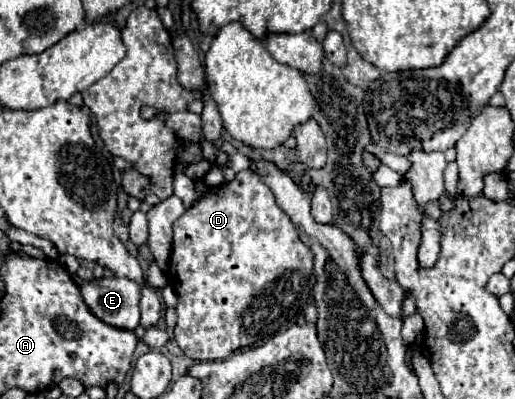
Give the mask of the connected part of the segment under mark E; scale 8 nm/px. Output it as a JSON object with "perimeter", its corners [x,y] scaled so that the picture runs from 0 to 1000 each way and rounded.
{"perimeter":[[[196,694],[153,714],[173,779],[200,810],[258,830],[270,815],[270,714],[247,694]]]}

